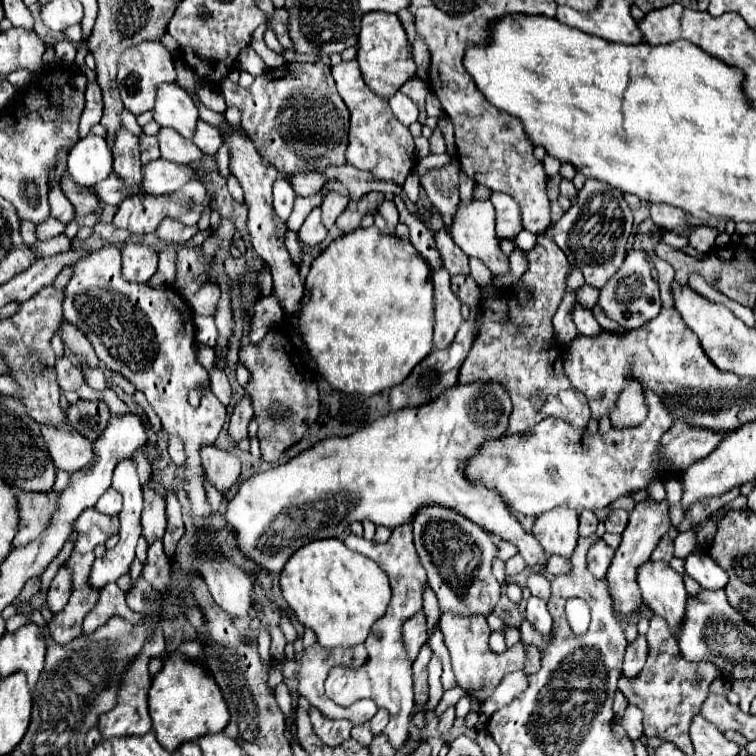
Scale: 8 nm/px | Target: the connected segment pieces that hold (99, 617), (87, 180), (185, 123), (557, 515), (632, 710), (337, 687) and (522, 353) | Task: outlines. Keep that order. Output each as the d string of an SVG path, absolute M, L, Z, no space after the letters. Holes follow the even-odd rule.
M107 584L99 590L99 600L97 604L89 610L83 622L83 632L93 632L95 626L101 626L107 622L111 616L121 616L129 622L141 622L143 616L137 612L131 612L129 606L125 604L125 592L115 584Z
M89 134L81 138L69 152L69 176L85 188L93 188L97 182L109 176L113 170L113 156L103 136Z
M163 84L157 90L157 102L155 102L155 122L161 126L169 126L177 130L183 138L191 140L195 134L195 126L199 120L197 106L191 100L191 96L173 84Z
M555 508L537 516L533 534L541 542L547 554L561 554L569 558L579 538L577 526L579 526L579 518L575 510Z
M629 704L623 718L621 718L621 724L623 728L627 730L629 738L635 740L635 738L641 738L643 736L643 726L641 726L641 718L643 718L643 712L637 710L635 704Z
M403 524L397 530L393 530L391 538L383 544L379 542L369 542L363 536L355 536L349 534L345 538L345 546L349 550L355 550L371 560L375 560L381 570L385 570L385 574L391 580L391 602L387 606L385 616L381 616L373 628L371 634L365 640L365 648L367 648L367 662L359 668L347 668L347 666L335 666L331 668L327 680L325 680L325 694L337 702L339 706L349 706L353 702L357 702L359 698L371 698L377 702L379 708L387 708L391 714L391 720L385 728L385 734L389 736L389 742L393 744L393 748L401 748L407 740L407 726L409 726L409 718L415 706L413 700L413 686L411 686L411 660L407 658L407 650L403 644L403 622L409 620L413 614L417 614L423 606L423 590L427 586L427 576L425 576L425 568L419 562L419 556L413 548L413 530L411 524Z
M543 234L537 236L537 244L527 254L527 258L529 270L523 274L523 284L531 290L533 298L523 306L519 306L517 300L509 302L507 295L481 301L480 306L484 313L482 316L486 323L482 324L479 330L488 330L490 322L500 324L503 330L498 341L494 341L494 337L489 333L489 342L483 342L481 334L481 342L477 340L477 344L473 344L473 350L469 352L459 370L457 384L465 386L469 382L493 380L505 386L513 402L513 412L509 416L507 426L509 434L531 430L537 422L545 420L547 416L561 418L569 422L573 428L585 430L589 422L587 398L581 392L573 390L573 386L565 378L561 362L563 348L555 346L551 330L551 318L563 300L567 278L573 266L569 266L569 260L559 250L559 246L551 238L545 238ZM484 315L488 318L485 319ZM491 346L494 350L489 350Z

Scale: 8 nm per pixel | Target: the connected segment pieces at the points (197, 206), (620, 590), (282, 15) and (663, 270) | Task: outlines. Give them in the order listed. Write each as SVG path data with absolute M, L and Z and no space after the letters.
M189 182L187 186L183 186L181 190L173 192L173 194L161 194L161 196L151 196L151 194L135 194L135 196L129 196L125 198L119 206L117 206L117 212L113 216L113 224L117 228L125 228L125 230L131 230L133 234L137 236L143 236L143 234L149 234L153 232L159 222L163 218L177 218L179 222L183 224L197 224L199 220L199 214L203 212L203 206L207 202L211 202L213 194L211 190L207 190L205 186L201 186L201 182Z
M643 500L637 502L635 508L629 514L629 524L621 536L621 544L615 550L613 562L607 570L607 582L609 582L609 594L613 598L617 616L621 618L623 614L631 614L637 612L641 608L641 592L637 590L637 566L641 566L641 562L647 562L651 558L651 552L655 550L659 538L669 530L671 518L669 518L669 504L663 502L655 502L655 500Z
M275 10L275 14L273 14L273 18L269 20L269 26L273 28L273 32L275 32L275 36L277 36L277 40L281 42L281 46L285 48L285 50L293 50L293 40L291 40L291 36L289 36L289 14L287 14L287 10Z
M655 258L653 266L659 272L659 286L661 286L661 298L663 298L663 306L673 306L673 294L671 294L671 284L673 284L673 268L661 260Z

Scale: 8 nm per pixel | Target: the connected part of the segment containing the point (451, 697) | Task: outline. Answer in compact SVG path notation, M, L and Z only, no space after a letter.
M457 686L457 688L453 688L453 690L447 690L445 694L443 694L443 698L441 698L441 702L437 704L437 708L433 710L433 714L435 716L441 716L443 714L443 710L447 710L449 706L455 706L457 704L457 700L463 696L465 692Z

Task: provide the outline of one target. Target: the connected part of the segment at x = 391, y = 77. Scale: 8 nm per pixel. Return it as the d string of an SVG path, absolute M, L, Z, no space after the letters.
M373 12L365 14L361 20L361 50L357 40L357 62L361 60L361 74L365 84L379 96L391 98L393 92L401 88L403 82L415 76L415 64L411 58L411 46L407 42L405 30L395 14Z

